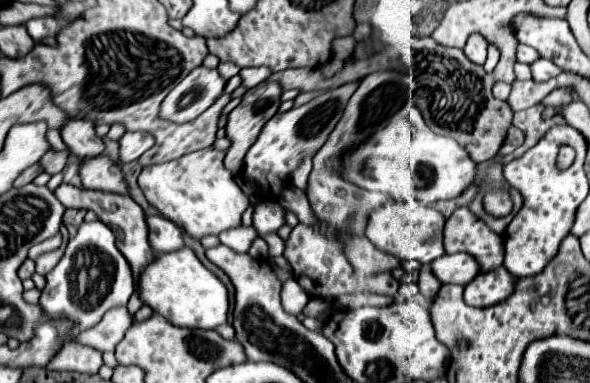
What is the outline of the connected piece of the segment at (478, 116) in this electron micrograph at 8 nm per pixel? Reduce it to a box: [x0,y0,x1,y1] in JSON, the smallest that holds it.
[412,36,512,162]

